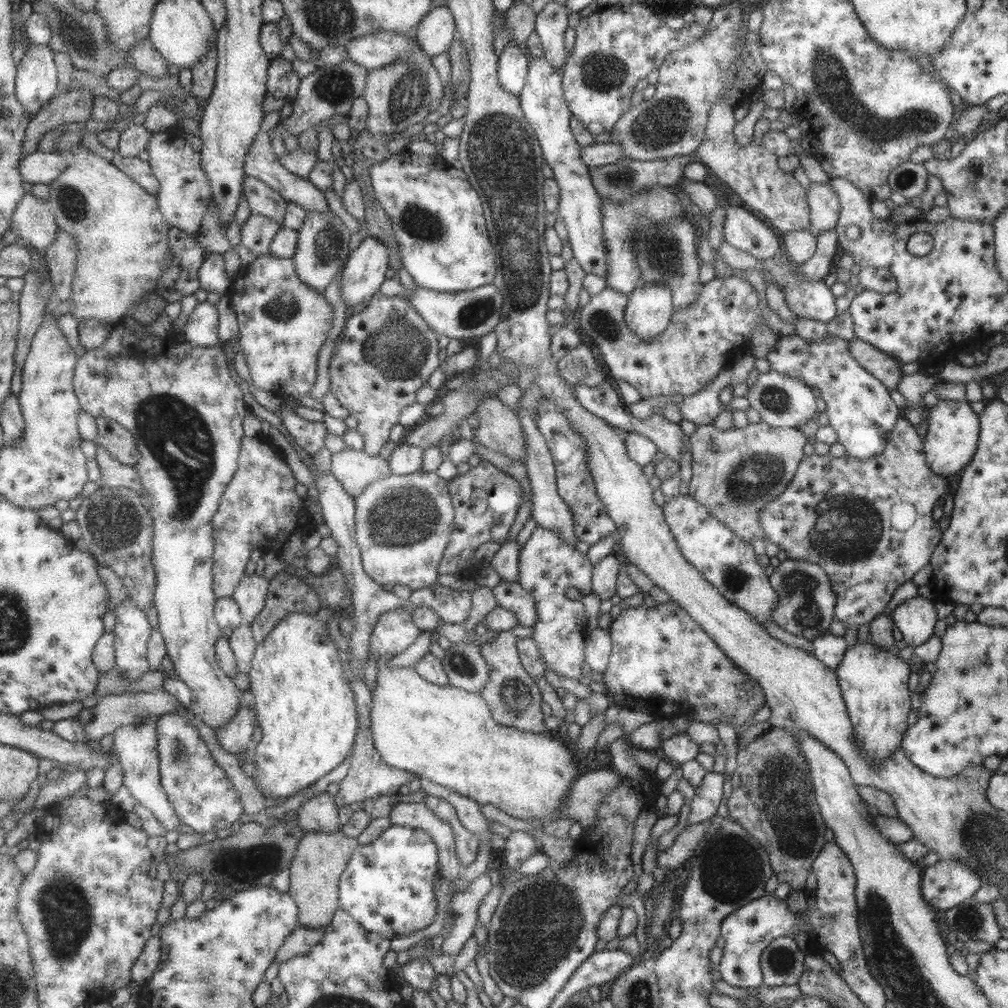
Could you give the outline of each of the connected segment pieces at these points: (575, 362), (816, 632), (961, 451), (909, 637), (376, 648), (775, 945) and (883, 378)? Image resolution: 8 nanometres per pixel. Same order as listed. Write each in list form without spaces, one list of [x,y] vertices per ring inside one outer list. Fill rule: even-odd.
[[[581,344],[569,355],[558,362],[560,374],[570,385],[598,386],[604,382],[605,376],[601,366],[597,364],[591,350]]]
[[[785,559],[774,568],[768,576],[768,582],[778,597],[772,609],[772,620],[793,636],[801,636],[805,640],[825,634],[833,620],[835,595],[829,576],[817,564],[805,560]]]
[[[938,400],[935,406],[929,407],[929,418],[927,418],[926,435],[923,438],[923,455],[925,463],[932,474],[949,477],[957,474],[962,468],[969,464],[975,453],[979,434],[978,414],[969,407],[968,401],[956,402],[955,400]]]
[[[923,593],[915,597],[901,602],[890,615],[903,642],[912,647],[923,644],[933,635],[937,620],[934,604],[927,599],[927,595]]]
[[[397,608],[395,611],[381,615],[372,636],[371,648],[374,656],[393,658],[403,654],[417,639],[423,630],[414,621],[414,616],[407,608]]]
[[[792,937],[775,938],[761,953],[762,983],[765,986],[797,984],[804,971],[803,956]]]
[[[863,340],[848,342],[848,350],[853,359],[876,380],[879,380],[889,392],[897,389],[902,378],[902,363],[885,355],[885,352],[866,344]]]

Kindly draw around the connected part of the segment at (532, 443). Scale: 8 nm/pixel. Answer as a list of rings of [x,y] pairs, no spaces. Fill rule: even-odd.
[[[523,406],[520,407],[520,412],[516,412],[520,417],[521,424],[525,428],[525,438],[528,441],[528,451],[526,456],[526,471],[530,478],[530,486],[532,487],[532,494],[534,499],[534,516],[536,524],[544,526],[545,528],[556,531],[560,537],[571,544],[573,547],[579,544],[579,537],[575,533],[575,517],[569,504],[560,495],[558,491],[558,477],[556,474],[556,465],[554,457],[552,456],[549,443],[541,429],[537,426],[537,419],[531,412],[527,412]]]

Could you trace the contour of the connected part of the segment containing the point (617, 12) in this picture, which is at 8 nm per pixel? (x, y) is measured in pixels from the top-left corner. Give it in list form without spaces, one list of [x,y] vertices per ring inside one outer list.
[[[633,3],[613,4],[583,17],[576,27],[578,36],[575,40],[575,48],[568,62],[565,63],[565,72],[563,72],[565,98],[574,116],[593,136],[612,131],[624,112],[629,110],[629,100],[631,100],[635,82],[647,76],[651,70],[658,70],[659,65],[665,57],[669,56],[669,53],[697,41],[703,35],[705,27],[707,26],[699,26],[697,22],[692,22],[684,24],[679,30],[669,29],[664,19],[659,19],[645,4]]]

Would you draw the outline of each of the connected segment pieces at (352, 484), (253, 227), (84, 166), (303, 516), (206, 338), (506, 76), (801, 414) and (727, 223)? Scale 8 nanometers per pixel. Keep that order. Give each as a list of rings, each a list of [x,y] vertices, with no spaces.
[[[351,448],[332,455],[331,473],[355,496],[363,493],[372,482],[392,475],[387,459],[369,457],[364,450]]]
[[[252,214],[241,229],[241,242],[247,245],[257,257],[269,255],[271,242],[281,228],[283,228],[283,224],[275,219]]]
[[[80,142],[63,153],[66,153],[69,157],[73,156],[73,163],[69,163],[68,170],[63,171],[63,173],[50,184],[52,190],[50,202],[53,212],[56,214],[59,228],[67,231],[67,233],[73,234],[73,237],[77,239],[77,247],[79,247],[79,258],[77,258],[75,266],[77,274],[72,281],[71,304],[73,304],[73,308],[71,309],[70,315],[78,322],[97,320],[101,321],[104,325],[110,325],[112,327],[128,317],[129,309],[133,309],[133,307],[141,301],[141,297],[147,295],[147,293],[151,293],[151,291],[156,292],[157,281],[159,281],[161,275],[165,274],[165,271],[169,270],[171,260],[167,259],[166,254],[169,248],[172,249],[172,245],[170,244],[172,225],[165,220],[165,214],[161,212],[158,196],[147,192],[147,190],[136,180],[133,180],[128,173],[123,172],[117,167],[113,161],[109,162],[109,160],[105,160],[103,156],[93,154],[87,146],[82,146]]]
[[[255,436],[244,438],[239,471],[229,483],[228,490],[221,498],[221,506],[216,516],[213,516],[213,535],[216,540],[216,551],[212,557],[213,573],[215,573],[213,589],[215,589],[217,598],[232,597],[235,594],[237,586],[245,576],[245,568],[251,562],[253,550],[258,549],[263,553],[276,554],[279,559],[288,564],[286,571],[292,574],[299,568],[308,569],[308,555],[303,554],[303,546],[305,546],[306,537],[315,532],[316,524],[312,508],[306,506],[308,504],[306,498],[295,492],[295,486],[297,486],[297,478],[291,472],[284,454],[275,444],[266,444]]]
[[[204,301],[196,305],[183,327],[185,340],[193,346],[221,347],[218,306]]]
[[[515,41],[505,47],[500,54],[501,85],[514,95],[521,96],[521,91],[528,84],[529,56]]]
[[[768,371],[760,373],[752,383],[753,385],[745,398],[749,401],[749,408],[757,411],[760,420],[769,426],[773,428],[797,428],[804,425],[807,420],[815,420],[818,414],[815,405],[816,392],[799,380]]]
[[[742,207],[725,208],[722,236],[729,245],[759,260],[772,258],[783,245],[783,237]]]

